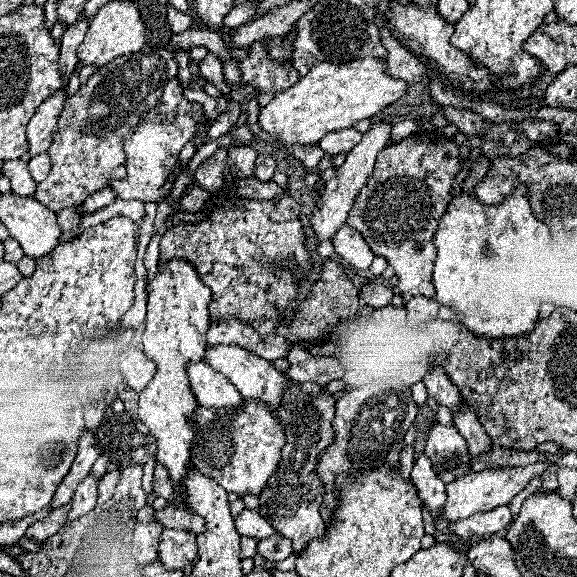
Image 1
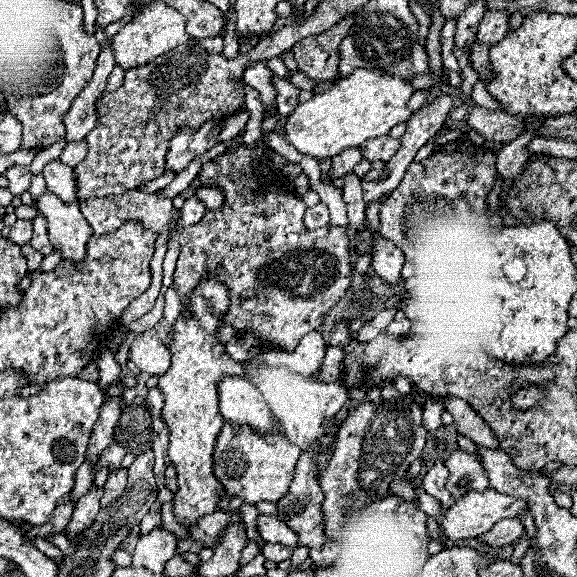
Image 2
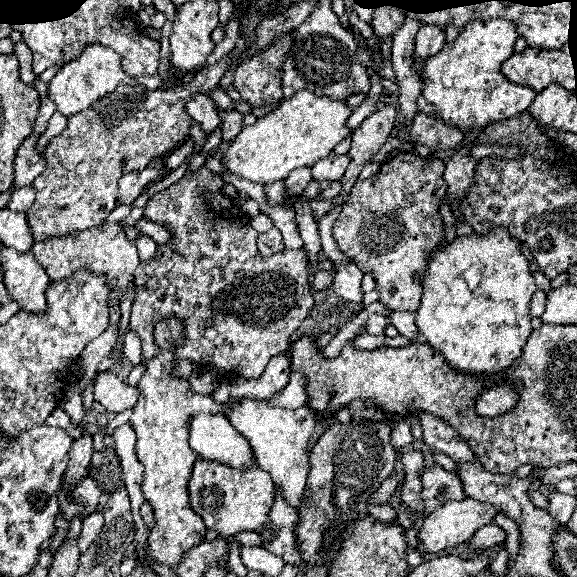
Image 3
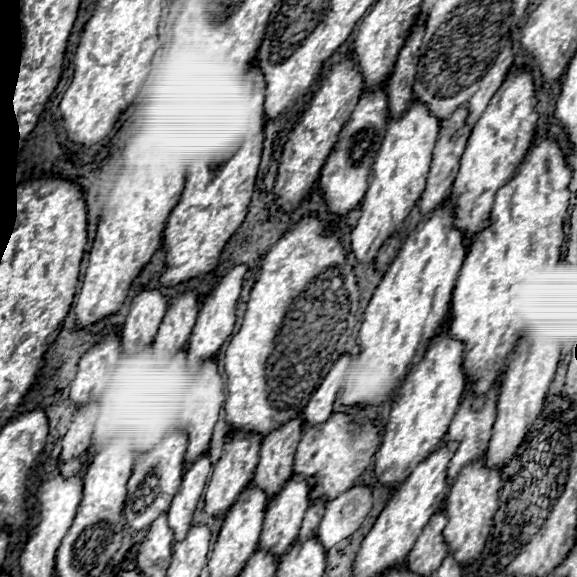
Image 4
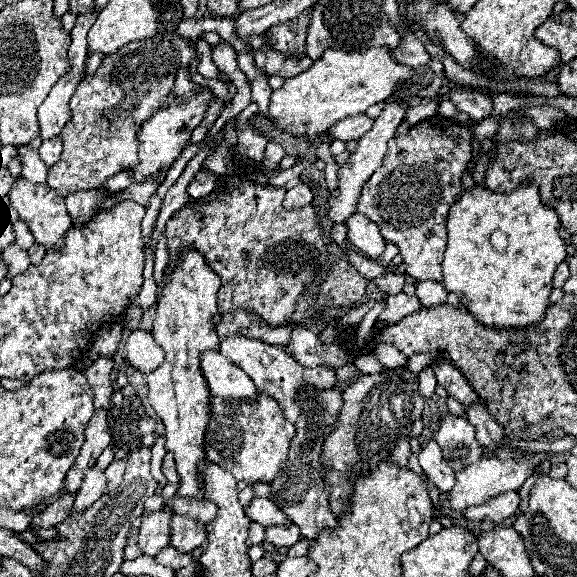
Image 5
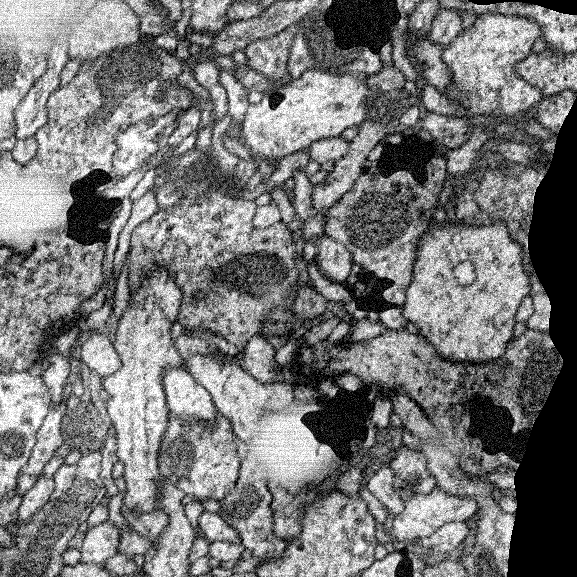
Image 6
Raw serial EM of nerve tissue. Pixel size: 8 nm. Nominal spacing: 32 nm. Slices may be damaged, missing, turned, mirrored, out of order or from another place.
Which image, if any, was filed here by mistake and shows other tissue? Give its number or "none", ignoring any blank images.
4

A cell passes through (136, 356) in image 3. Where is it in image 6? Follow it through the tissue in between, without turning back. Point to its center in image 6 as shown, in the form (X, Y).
(123, 292)

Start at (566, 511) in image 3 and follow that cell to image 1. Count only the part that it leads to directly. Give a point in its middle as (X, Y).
(569, 479)

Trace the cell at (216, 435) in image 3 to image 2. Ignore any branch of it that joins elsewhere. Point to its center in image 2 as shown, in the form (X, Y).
(239, 401)

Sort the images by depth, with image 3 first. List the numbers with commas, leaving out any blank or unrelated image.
3, 2, 6, 5, 1

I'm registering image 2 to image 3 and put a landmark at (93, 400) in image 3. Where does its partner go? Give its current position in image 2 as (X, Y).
(128, 358)

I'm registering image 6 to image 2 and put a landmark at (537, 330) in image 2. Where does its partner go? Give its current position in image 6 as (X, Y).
(486, 333)

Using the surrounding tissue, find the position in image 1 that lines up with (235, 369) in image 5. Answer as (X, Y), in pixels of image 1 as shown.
(226, 383)

